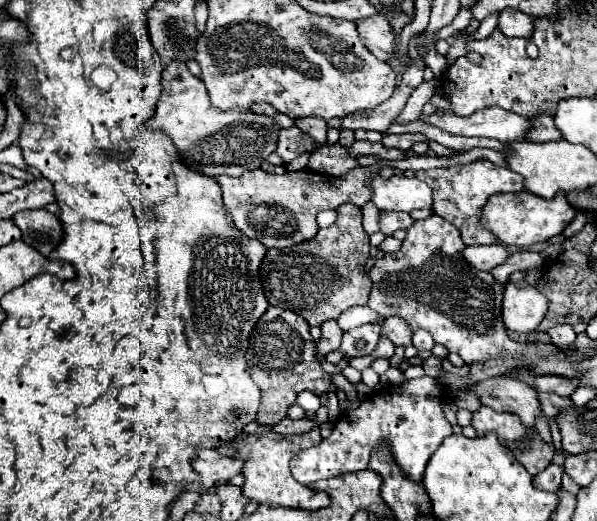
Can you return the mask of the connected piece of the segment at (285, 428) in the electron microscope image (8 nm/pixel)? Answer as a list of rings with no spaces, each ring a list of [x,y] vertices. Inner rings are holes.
[[[283,418],[275,426],[271,426],[271,430],[277,432],[277,434],[303,434],[303,432],[309,432],[311,428],[315,428],[315,422],[307,420],[307,418],[303,418],[303,420]]]

